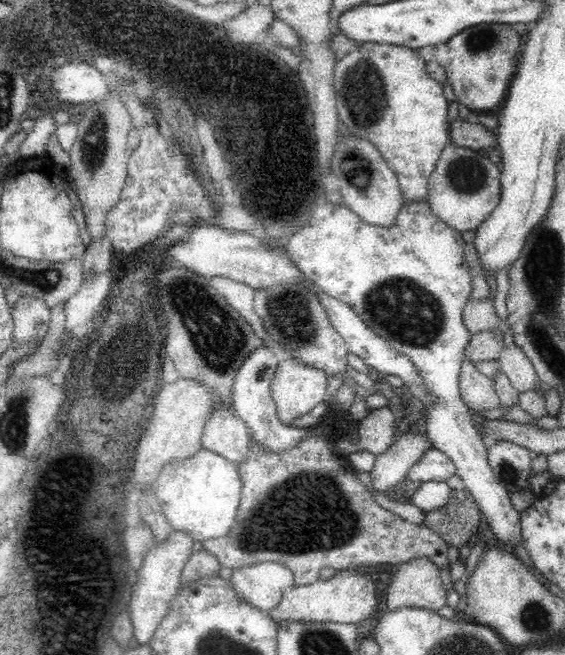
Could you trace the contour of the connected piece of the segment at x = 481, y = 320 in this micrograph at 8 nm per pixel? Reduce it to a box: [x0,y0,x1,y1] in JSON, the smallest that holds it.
[462,297,498,336]

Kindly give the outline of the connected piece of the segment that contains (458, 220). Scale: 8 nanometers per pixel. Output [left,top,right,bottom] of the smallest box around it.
[427,147,500,231]

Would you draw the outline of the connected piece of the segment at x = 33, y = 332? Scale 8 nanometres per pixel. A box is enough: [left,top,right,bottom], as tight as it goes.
[11,298,50,346]

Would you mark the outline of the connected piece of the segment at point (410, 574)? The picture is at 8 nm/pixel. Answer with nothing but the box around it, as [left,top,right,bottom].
[386,560,447,613]

